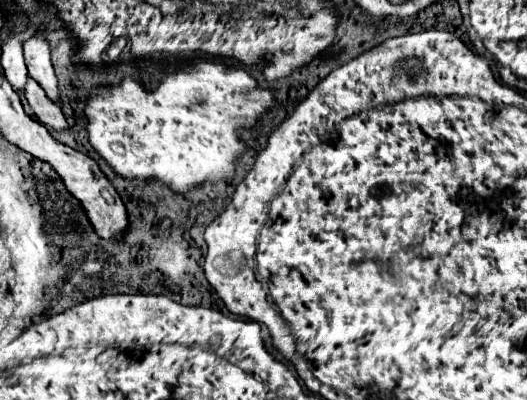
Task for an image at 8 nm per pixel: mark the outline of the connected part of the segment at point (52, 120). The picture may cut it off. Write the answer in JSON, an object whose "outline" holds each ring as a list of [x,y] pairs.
{"outline":[[[28,79],[24,95],[34,111],[34,117],[40,123],[44,123],[50,129],[64,129],[66,127],[66,119],[64,119],[62,109],[54,101],[48,101],[48,95],[44,93],[44,89],[40,89],[40,85],[36,85],[36,81]]]}

